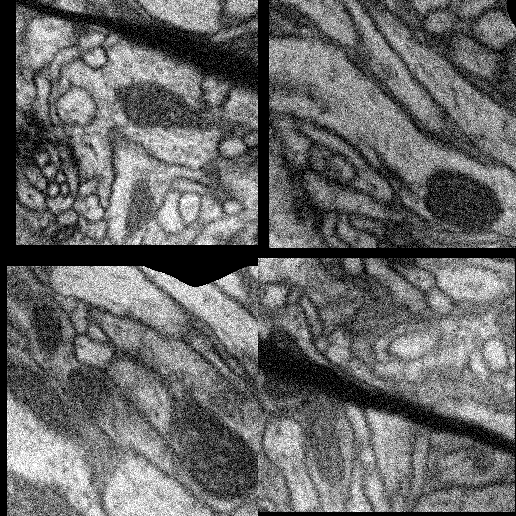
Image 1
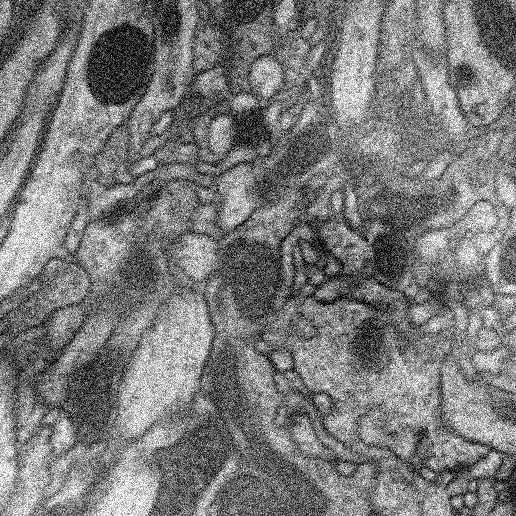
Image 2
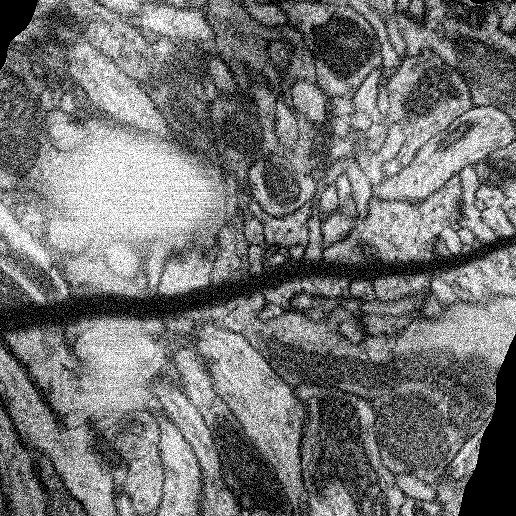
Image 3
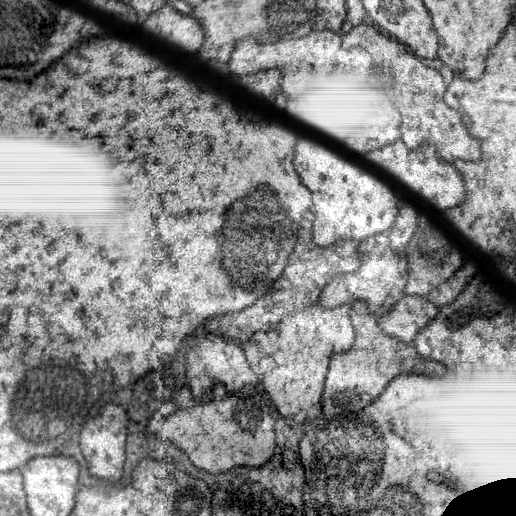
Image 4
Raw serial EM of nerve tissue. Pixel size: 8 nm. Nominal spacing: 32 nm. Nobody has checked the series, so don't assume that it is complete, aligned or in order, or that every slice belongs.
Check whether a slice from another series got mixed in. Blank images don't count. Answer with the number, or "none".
4

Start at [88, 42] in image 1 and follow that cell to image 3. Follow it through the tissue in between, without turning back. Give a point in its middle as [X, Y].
[432, 393]

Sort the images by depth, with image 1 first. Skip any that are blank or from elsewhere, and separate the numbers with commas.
1, 2, 3

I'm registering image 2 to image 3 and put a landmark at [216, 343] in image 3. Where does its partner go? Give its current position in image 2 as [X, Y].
[191, 315]

